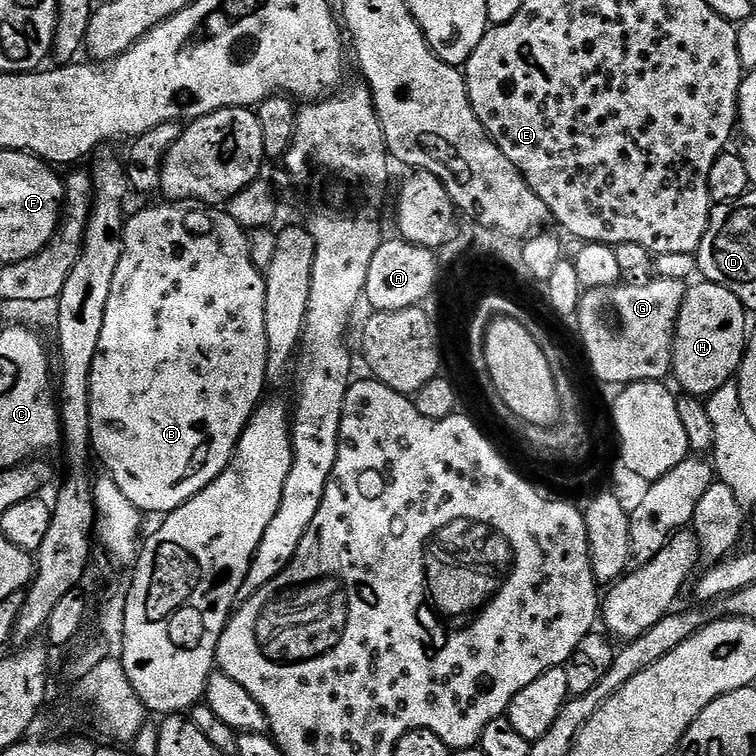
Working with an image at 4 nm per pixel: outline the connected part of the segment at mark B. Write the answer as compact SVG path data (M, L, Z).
M160 202L157 208L144 208L127 217L124 221L124 249L122 258L118 258L118 268L114 270L114 280L110 282L110 298L106 298L106 318L102 318L102 338L98 338L98 350L94 354L94 366L90 370L90 430L92 431L92 451L95 459L101 465L110 470L114 482L118 484L122 493L144 514L149 512L160 512L167 514L182 506L190 498L194 498L202 491L207 484L214 482L218 474L232 461L232 455L236 453L236 444L248 419L254 414L254 410L265 399L264 384L269 383L268 379L268 343L266 342L266 276L263 271L256 269L256 264L251 260L252 248L248 245L249 233L245 228L231 217L227 210L221 210L216 206L185 206L180 202Z

